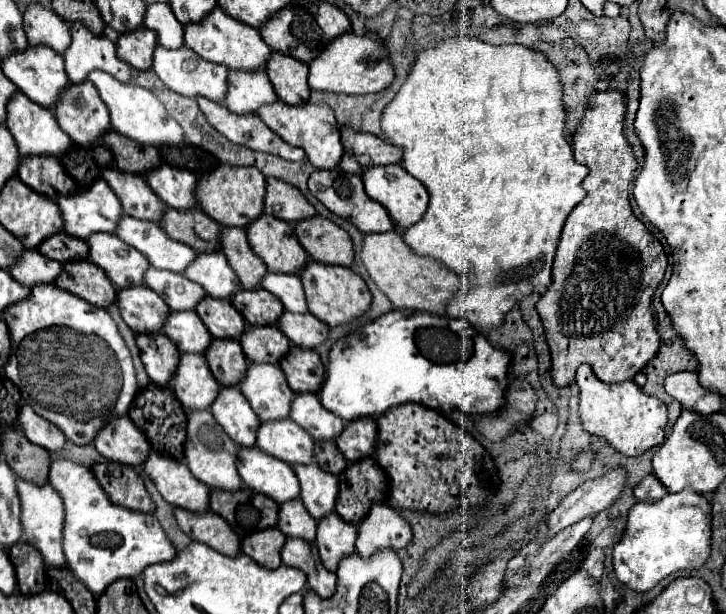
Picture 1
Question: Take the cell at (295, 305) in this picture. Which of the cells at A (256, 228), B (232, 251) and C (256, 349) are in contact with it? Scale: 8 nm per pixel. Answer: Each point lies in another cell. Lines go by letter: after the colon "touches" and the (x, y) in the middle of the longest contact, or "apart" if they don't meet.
A: touches (282, 271)
B: touches (261, 278)
C: apart

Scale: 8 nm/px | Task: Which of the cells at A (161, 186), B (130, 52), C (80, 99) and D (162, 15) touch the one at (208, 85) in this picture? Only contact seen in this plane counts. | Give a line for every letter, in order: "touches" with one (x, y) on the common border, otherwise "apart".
A: apart
B: touches (152, 55)
C: apart
D: touches (169, 48)

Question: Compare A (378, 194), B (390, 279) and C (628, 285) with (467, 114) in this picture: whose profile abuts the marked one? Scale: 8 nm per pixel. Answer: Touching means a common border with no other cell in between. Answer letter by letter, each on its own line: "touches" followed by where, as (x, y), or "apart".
A: touches (425, 190)
B: touches (438, 261)
C: touches (569, 213)

